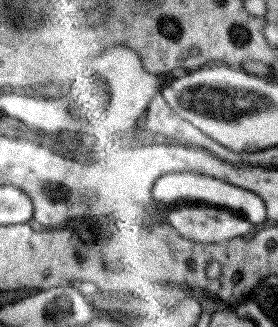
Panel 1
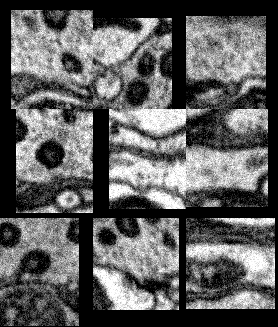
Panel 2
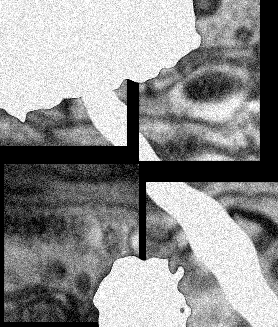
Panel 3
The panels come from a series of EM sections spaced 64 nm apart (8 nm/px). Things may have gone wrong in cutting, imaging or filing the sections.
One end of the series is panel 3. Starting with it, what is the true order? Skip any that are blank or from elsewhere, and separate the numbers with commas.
3, 2, 1

